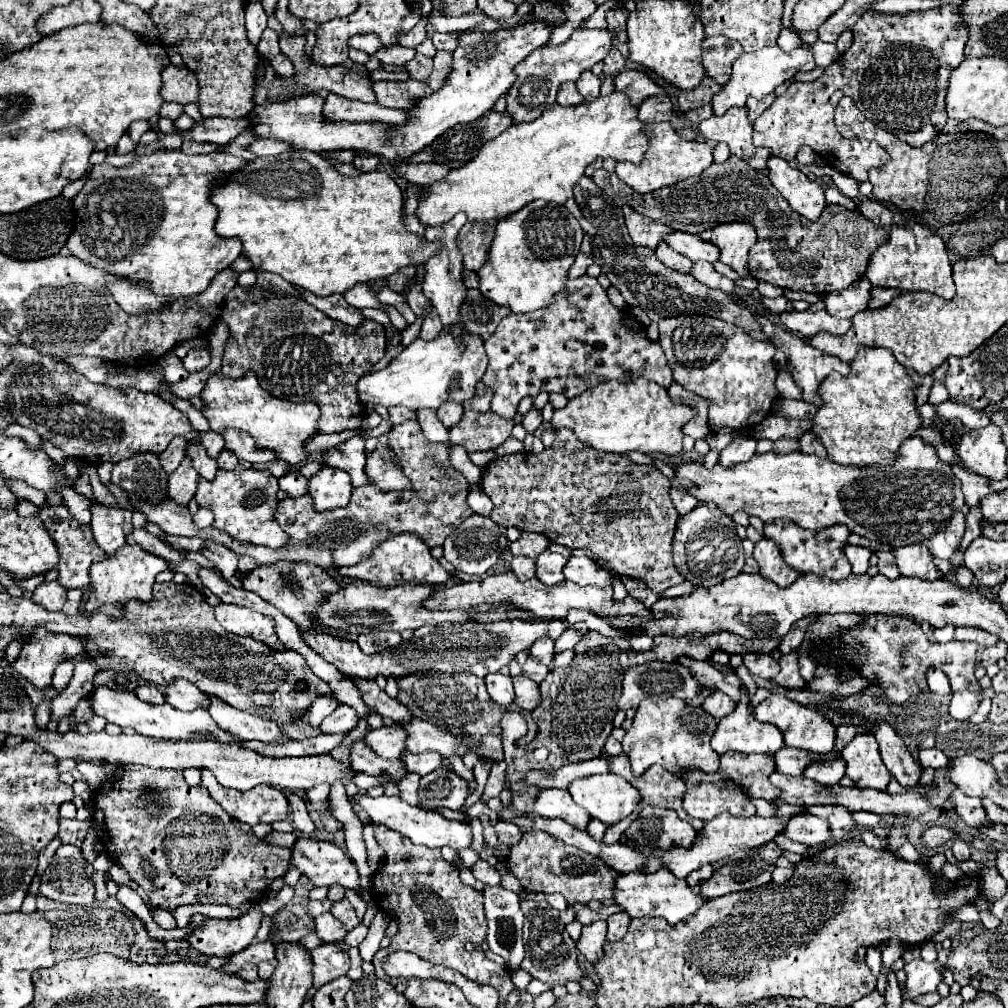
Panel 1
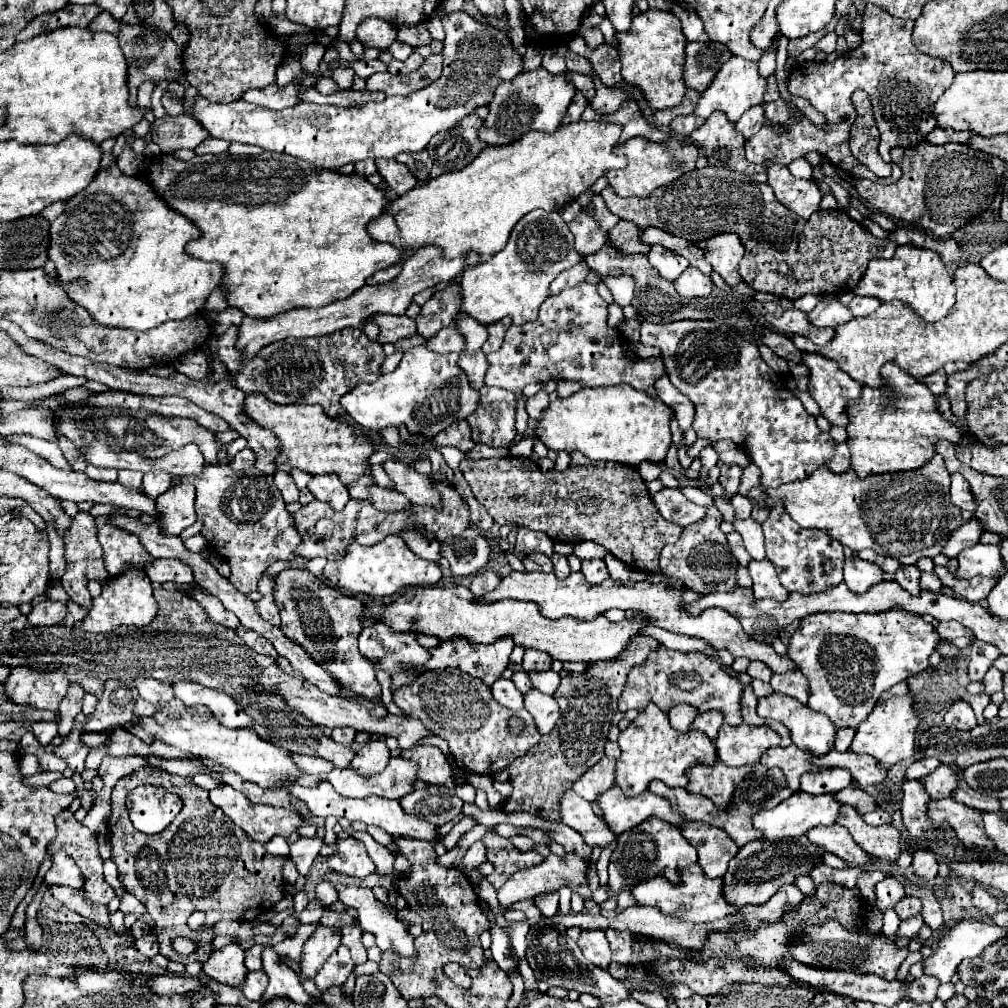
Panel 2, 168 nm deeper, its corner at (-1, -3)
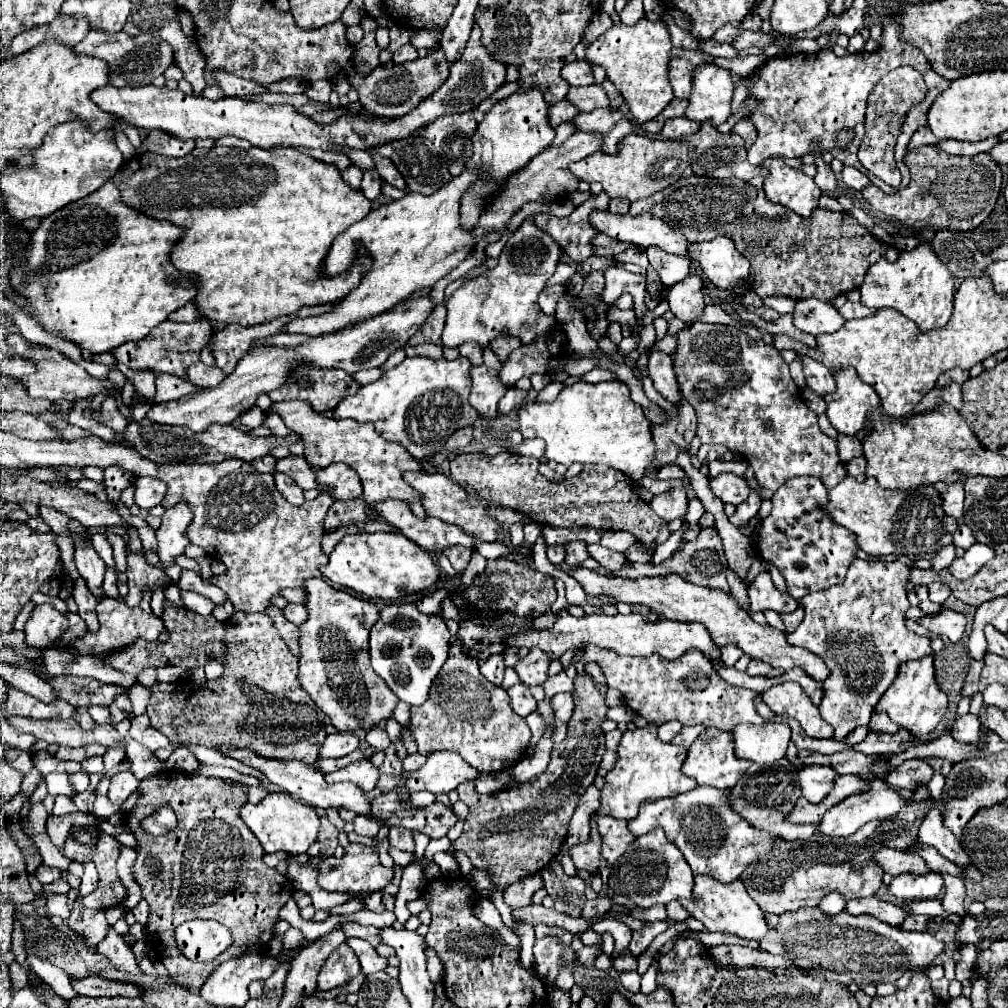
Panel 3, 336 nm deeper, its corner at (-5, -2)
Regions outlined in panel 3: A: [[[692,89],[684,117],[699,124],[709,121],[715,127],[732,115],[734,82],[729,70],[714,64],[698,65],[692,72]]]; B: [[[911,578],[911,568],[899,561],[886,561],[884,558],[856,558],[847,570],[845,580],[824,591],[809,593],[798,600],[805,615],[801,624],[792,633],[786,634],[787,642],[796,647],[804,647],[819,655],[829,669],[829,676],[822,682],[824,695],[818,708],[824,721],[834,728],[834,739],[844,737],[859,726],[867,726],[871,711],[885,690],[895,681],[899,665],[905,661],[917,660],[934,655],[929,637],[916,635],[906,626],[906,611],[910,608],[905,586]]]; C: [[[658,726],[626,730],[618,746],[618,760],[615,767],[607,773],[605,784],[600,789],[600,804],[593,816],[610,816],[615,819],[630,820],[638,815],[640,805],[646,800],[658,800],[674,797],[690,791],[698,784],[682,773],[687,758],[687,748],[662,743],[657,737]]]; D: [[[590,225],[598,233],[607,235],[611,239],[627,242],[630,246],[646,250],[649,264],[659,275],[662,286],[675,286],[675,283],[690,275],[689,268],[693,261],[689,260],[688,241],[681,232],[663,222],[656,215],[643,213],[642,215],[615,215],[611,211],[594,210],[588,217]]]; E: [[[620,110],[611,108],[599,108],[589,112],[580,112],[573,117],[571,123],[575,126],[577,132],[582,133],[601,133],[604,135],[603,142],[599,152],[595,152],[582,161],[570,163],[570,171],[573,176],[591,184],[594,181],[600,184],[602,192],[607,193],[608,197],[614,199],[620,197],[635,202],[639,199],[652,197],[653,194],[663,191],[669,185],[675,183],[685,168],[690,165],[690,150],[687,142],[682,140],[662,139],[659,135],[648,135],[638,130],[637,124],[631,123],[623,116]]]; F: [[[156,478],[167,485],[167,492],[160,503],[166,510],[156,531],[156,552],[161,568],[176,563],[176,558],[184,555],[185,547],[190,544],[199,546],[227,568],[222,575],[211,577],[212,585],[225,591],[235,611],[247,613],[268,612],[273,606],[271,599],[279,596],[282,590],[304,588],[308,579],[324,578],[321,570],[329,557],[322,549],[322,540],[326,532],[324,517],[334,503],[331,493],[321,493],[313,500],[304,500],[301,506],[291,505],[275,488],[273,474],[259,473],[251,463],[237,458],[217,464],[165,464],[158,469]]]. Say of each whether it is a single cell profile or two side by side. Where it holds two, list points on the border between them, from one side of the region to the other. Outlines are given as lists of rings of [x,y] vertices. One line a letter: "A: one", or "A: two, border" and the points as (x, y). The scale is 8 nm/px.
A: one
B: one
C: one
D: two, border (646, 250), (653, 245), (667, 252), (687, 256)
E: two, border (638, 130), (627, 134), (618, 143), (617, 149), (613, 153), (608, 154), (600, 150)
F: two, border (166, 509), (181, 501), (187, 506), (192, 518), (186, 526), (185, 534), (191, 543)

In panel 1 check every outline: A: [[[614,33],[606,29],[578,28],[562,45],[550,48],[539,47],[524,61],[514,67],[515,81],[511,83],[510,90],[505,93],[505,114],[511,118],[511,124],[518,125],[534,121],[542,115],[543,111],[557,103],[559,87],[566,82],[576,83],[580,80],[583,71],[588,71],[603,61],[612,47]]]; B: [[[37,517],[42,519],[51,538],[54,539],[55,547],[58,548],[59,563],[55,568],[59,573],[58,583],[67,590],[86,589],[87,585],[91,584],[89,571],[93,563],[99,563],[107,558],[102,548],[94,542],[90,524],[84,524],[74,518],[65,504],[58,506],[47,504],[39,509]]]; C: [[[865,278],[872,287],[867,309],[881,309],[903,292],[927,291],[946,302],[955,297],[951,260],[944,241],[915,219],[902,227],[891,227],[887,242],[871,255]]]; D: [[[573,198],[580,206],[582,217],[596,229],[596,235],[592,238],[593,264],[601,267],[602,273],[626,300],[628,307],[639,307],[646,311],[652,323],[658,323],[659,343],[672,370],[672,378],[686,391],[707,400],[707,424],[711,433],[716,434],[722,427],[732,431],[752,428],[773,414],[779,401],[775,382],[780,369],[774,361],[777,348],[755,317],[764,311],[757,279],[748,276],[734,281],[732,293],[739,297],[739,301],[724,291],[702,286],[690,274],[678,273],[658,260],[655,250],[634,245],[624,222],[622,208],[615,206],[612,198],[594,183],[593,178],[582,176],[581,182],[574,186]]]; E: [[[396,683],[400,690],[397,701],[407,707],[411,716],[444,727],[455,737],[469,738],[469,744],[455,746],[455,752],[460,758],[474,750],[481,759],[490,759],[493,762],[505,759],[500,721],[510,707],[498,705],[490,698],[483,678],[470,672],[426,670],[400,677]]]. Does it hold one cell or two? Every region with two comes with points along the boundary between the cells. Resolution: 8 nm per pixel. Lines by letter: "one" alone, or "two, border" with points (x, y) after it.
A: one
B: one
C: two, border (872, 288), (874, 286), (890, 287), (892, 289), (899, 289), (902, 292)
D: two, border (656, 322), (662, 318), (679, 314), (703, 314), (736, 324), (756, 340), (770, 342)
E: one

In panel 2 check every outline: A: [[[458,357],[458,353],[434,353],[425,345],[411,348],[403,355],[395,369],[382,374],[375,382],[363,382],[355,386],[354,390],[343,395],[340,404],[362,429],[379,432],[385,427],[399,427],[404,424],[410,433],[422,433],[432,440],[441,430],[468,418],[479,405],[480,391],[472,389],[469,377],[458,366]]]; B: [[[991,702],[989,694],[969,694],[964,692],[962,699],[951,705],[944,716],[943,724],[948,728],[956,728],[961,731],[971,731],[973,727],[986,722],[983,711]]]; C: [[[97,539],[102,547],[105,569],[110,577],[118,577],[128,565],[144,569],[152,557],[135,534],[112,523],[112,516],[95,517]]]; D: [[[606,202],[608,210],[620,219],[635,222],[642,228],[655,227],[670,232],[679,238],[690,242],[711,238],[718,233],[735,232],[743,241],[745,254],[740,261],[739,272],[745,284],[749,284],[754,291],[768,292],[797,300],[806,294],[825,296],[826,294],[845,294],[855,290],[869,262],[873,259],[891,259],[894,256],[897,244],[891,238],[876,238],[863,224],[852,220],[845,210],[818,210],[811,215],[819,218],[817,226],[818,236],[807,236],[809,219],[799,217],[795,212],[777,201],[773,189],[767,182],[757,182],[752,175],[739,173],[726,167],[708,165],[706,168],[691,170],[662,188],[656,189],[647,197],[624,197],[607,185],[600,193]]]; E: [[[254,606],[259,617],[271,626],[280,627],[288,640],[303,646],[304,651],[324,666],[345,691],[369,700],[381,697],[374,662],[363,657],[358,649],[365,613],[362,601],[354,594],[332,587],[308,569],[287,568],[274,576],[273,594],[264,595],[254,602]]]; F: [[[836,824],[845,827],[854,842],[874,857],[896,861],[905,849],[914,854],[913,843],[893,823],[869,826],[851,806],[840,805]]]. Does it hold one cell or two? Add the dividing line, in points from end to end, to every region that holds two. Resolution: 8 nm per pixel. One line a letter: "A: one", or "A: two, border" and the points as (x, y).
A: one
B: two, border (961, 699), (970, 706), (978, 724)
C: one
D: one
E: two, border (272, 595), (271, 597), (279, 611), (280, 626)
F: one

